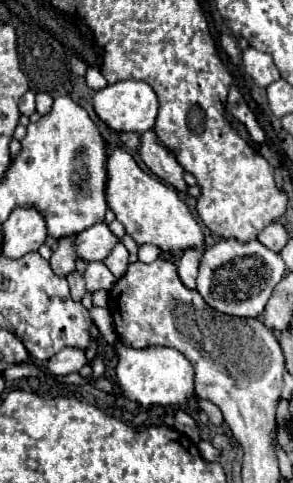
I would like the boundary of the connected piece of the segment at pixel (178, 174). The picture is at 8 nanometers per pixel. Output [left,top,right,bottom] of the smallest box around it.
[141,130,187,192]

